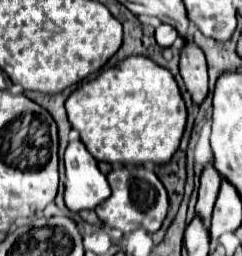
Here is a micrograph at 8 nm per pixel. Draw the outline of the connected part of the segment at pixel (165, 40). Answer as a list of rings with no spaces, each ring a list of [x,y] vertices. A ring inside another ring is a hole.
[[[160,24],[158,28],[156,28],[156,42],[160,44],[160,46],[172,46],[174,42],[176,42],[176,38],[178,38],[178,32],[170,26],[170,24]]]

